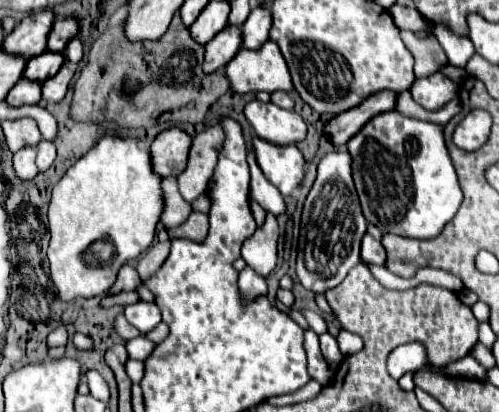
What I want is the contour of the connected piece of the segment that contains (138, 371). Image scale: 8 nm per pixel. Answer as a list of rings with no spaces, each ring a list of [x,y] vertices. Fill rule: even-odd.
[[[128,359],[128,363],[126,363],[126,369],[130,367],[130,379],[132,379],[132,383],[134,381],[142,381],[142,377],[144,377],[144,363],[142,361],[136,361],[136,359]],[[130,363],[132,363],[132,367],[130,367]]]

